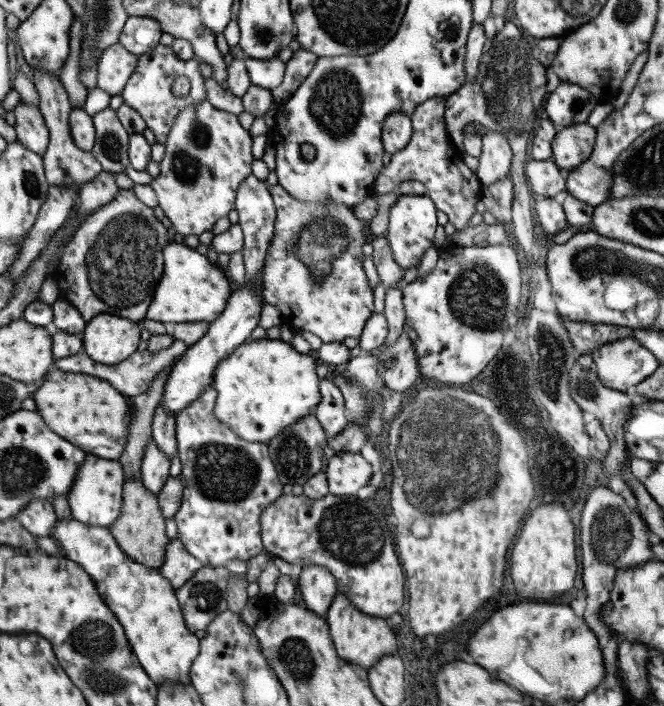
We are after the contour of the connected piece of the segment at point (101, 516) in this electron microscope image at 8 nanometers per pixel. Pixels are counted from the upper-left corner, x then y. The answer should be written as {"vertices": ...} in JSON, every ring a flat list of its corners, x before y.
{"vertices":[[85,453,66,494,70,518,86,525,109,528,120,513,123,481,123,469,117,459,107,460]]}

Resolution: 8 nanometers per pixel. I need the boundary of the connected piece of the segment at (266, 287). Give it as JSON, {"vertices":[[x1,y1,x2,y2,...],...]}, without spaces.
{"vertices":[[279,185,267,190,275,208,273,239,264,256,261,276,263,305,271,304,279,310,281,324,295,332,304,330,318,336,323,343,342,342,344,338,359,338,367,318,373,314,373,293,362,269,364,254,361,248,370,241,363,234,364,221,353,215,353,208,331,201,303,203,289,196]]}

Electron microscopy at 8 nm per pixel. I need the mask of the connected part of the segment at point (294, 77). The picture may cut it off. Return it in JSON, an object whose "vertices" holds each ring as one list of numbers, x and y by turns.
{"vertices":[[301,48,292,52,291,58,284,64,284,75,279,86,272,88,274,102,284,102,291,93,303,82,303,79,310,73,318,56,315,53]]}

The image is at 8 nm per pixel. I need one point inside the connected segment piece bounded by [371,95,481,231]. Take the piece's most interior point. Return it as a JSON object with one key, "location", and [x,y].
{"location":[429,157]}

